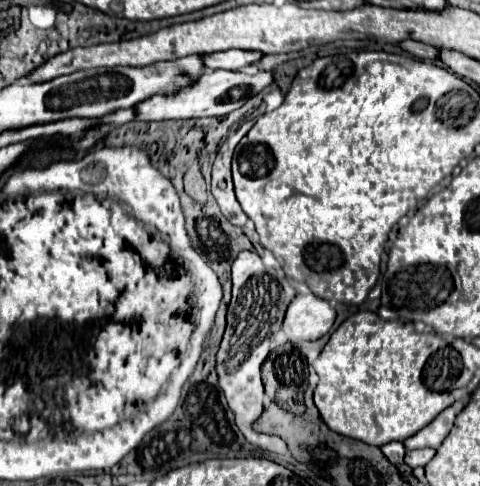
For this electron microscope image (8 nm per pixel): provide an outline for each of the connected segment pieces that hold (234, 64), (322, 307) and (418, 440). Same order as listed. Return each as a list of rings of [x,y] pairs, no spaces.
[[[228,50],[228,52],[216,52],[216,54],[204,54],[204,66],[210,70],[238,70],[244,66],[254,64],[260,60],[260,52],[246,52],[246,50]]]
[[[298,292],[288,304],[282,330],[290,340],[318,340],[330,332],[336,310],[312,292]]]
[[[456,402],[452,408],[444,410],[436,422],[428,424],[424,430],[420,430],[418,434],[414,434],[412,438],[404,440],[404,446],[406,450],[418,450],[418,448],[438,448],[444,438],[448,436],[448,432],[452,430],[454,426],[454,418],[456,418],[456,412],[460,412],[464,406],[464,402]]]

